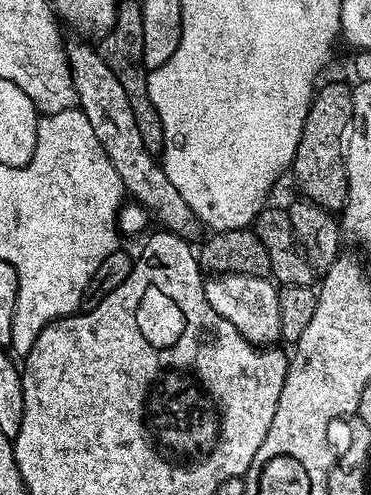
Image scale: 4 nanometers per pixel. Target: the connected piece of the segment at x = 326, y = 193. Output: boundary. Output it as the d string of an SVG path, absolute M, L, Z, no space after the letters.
M328 81L315 90L312 106L302 127L302 139L290 166L290 177L296 180L303 196L329 211L343 210L348 198L348 176L344 166L344 143L352 124L353 86L344 81Z

